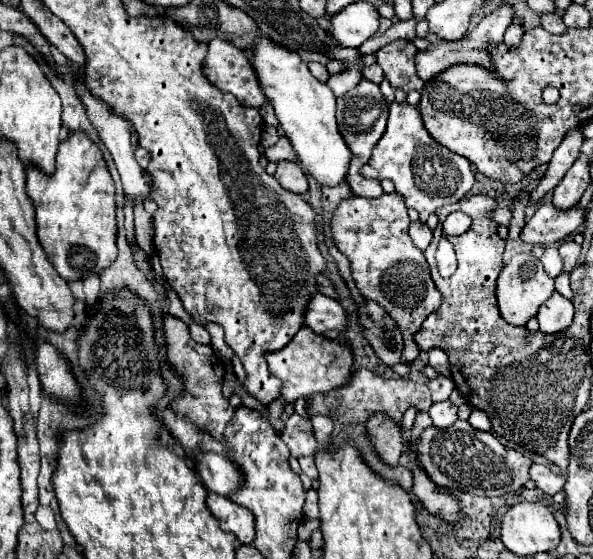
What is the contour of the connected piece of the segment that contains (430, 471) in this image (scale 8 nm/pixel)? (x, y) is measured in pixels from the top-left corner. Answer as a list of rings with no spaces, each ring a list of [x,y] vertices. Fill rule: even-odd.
[[[456,420],[448,428],[428,426],[420,438],[406,440],[408,448],[414,448],[420,468],[440,488],[462,490],[474,496],[502,496],[504,492],[516,492],[528,482],[528,470],[532,460],[516,450],[506,448],[496,440],[492,432],[472,428],[464,420]]]

